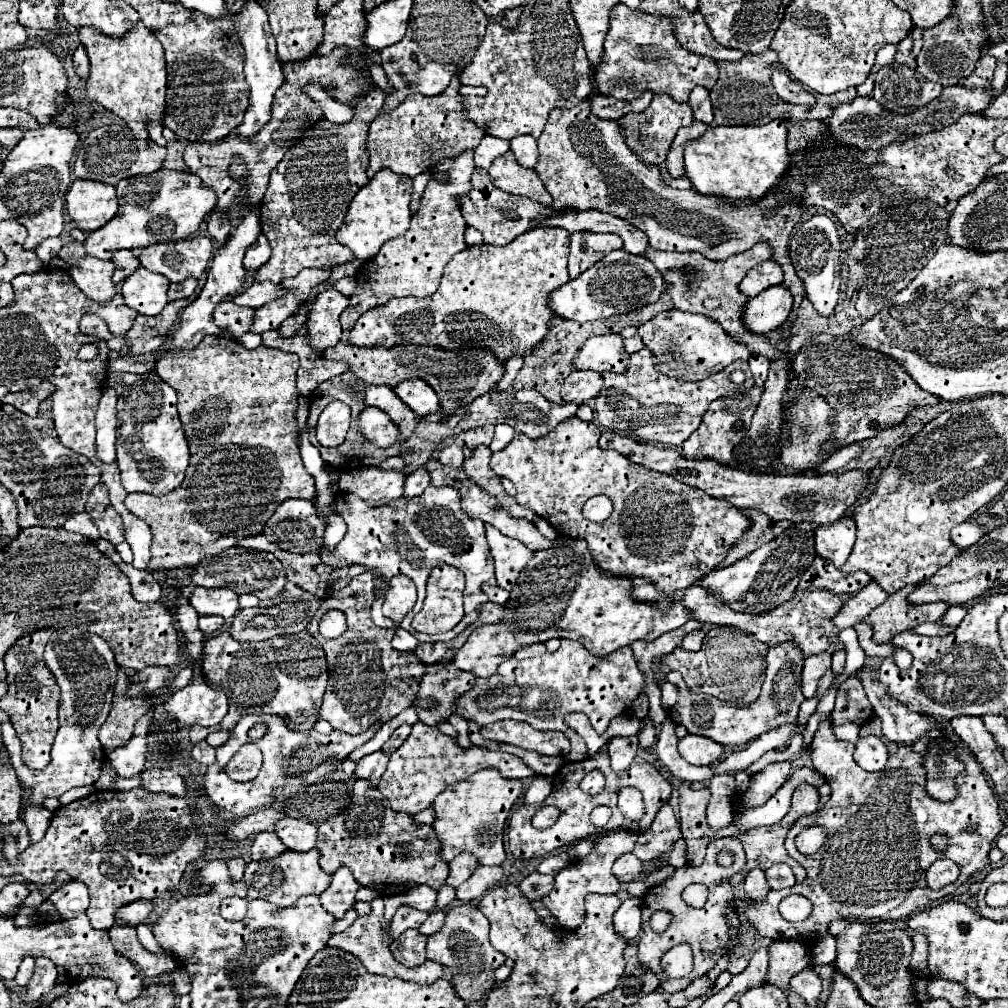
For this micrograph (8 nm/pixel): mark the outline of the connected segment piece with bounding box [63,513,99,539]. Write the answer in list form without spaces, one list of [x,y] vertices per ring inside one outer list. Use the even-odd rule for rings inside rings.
[[[79,513],[79,515],[69,517],[63,527],[69,529],[69,531],[77,531],[81,535],[89,535],[89,539],[99,539],[99,531],[97,531],[95,525],[91,525],[87,513]]]

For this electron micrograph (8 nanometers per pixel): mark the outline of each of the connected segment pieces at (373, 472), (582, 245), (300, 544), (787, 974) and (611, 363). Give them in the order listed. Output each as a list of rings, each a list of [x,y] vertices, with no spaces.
[[[357,467],[341,473],[339,489],[361,497],[371,507],[389,503],[403,495],[405,475],[395,469],[381,467]]]
[[[573,233],[569,251],[569,277],[575,279],[593,263],[603,259],[613,249],[621,249],[623,241],[615,233]]]
[[[287,499],[267,521],[263,535],[283,551],[319,553],[325,525],[315,505],[303,499]]]
[[[797,939],[789,941],[773,941],[769,945],[769,975],[767,983],[775,983],[777,987],[787,987],[793,975],[805,969],[811,963],[809,949],[805,943]]]
[[[617,333],[587,339],[587,343],[579,349],[579,355],[575,355],[575,369],[595,369],[599,373],[625,373],[627,365],[629,355],[623,349],[623,337]]]

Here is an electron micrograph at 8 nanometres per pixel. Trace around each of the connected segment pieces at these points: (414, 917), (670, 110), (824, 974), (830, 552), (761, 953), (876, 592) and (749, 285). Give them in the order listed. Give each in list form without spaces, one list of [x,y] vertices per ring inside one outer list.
[[[409,905],[397,907],[397,911],[395,911],[393,919],[391,919],[391,935],[393,935],[393,939],[397,939],[403,931],[407,931],[407,929],[411,929],[411,927],[417,929],[427,917],[429,917],[427,911],[413,909],[413,907],[409,907]]]
[[[655,95],[651,105],[641,111],[641,113],[627,113],[619,119],[619,123],[625,127],[625,139],[627,139],[627,145],[633,147],[635,153],[641,155],[641,159],[645,163],[651,163],[651,165],[659,165],[661,167],[661,173],[665,177],[665,181],[675,187],[675,189],[691,189],[691,181],[683,175],[683,177],[671,177],[669,171],[667,171],[667,165],[665,165],[665,157],[669,153],[669,147],[673,143],[673,137],[675,137],[675,131],[683,125],[689,125],[693,121],[693,111],[691,111],[691,105],[689,103],[679,103],[675,101],[671,95]]]
[[[813,965],[813,971],[819,973],[819,977],[823,979],[823,993],[819,997],[819,1005],[817,1007],[823,1007],[823,999],[827,999],[827,995],[829,995],[829,989],[831,989],[831,971],[833,969],[835,969],[833,965]]]
[[[841,517],[831,525],[819,525],[815,529],[815,547],[817,553],[835,567],[841,567],[855,543],[855,521],[851,517]]]
[[[767,947],[759,949],[751,957],[747,969],[743,973],[739,973],[739,975],[733,975],[733,979],[731,979],[731,983],[727,987],[729,987],[731,995],[745,993],[747,989],[757,987],[759,983],[763,983],[765,981],[765,973],[767,973]]]
[[[871,581],[869,585],[865,585],[859,593],[851,595],[845,605],[841,607],[841,611],[833,617],[833,623],[839,625],[839,629],[845,627],[853,627],[855,623],[863,621],[871,609],[875,609],[879,603],[883,603],[887,599],[887,593],[879,587],[879,583]]]
[[[767,259],[765,263],[753,267],[743,281],[739,283],[739,289],[743,291],[748,297],[753,298],[757,296],[763,289],[783,283],[783,269],[775,259]]]

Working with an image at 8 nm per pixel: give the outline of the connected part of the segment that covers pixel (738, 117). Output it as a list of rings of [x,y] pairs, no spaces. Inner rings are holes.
[[[767,49],[759,55],[747,53],[745,59],[739,63],[729,61],[717,61],[719,67],[719,81],[711,89],[711,103],[715,111],[715,125],[767,125],[773,119],[827,119],[827,115],[833,115],[835,103],[851,103],[857,97],[855,89],[845,89],[841,93],[833,95],[821,95],[815,91],[809,91],[815,97],[815,105],[791,105],[777,97],[771,73],[781,69],[775,51]]]

